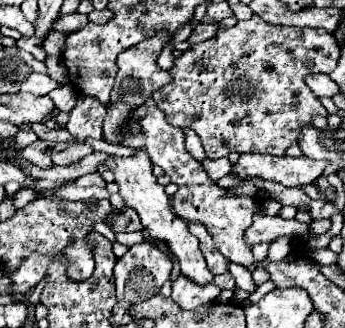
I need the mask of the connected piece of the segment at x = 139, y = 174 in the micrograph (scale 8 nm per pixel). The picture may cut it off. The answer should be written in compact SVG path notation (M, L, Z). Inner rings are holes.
M136 149L136 155L132 155L132 157L108 157L106 167L116 175L116 183L120 187L120 195L124 197L126 205L132 207L140 215L140 221L148 233L148 239L158 243L160 247L166 247L178 259L180 269L188 279L192 279L200 285L212 281L214 275L206 267L206 261L204 261L202 251L198 249L196 237L188 231L188 223L174 215L174 211L170 207L170 197L164 193L164 187L158 185L156 177L152 175L152 163L150 163L146 151Z

